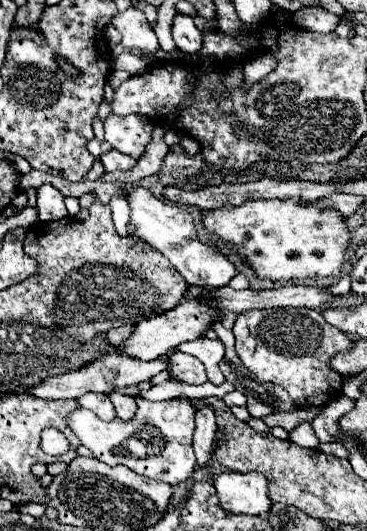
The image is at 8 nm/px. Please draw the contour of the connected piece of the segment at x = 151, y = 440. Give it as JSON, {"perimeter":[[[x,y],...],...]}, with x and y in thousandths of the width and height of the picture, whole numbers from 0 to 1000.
{"perimeter":[[[373,740],[373,778],[351,797],[330,789],[281,793],[253,774],[215,766],[188,782],[188,804],[215,823],[221,838],[253,849],[253,857],[292,876],[341,876],[368,891],[433,902],[460,913],[488,913],[510,906],[531,887],[531,853],[526,853],[526,812],[531,812],[531,766],[510,748],[477,748],[460,755],[401,755]]]}

